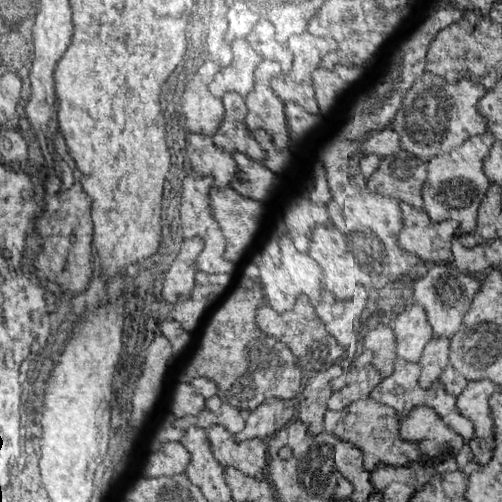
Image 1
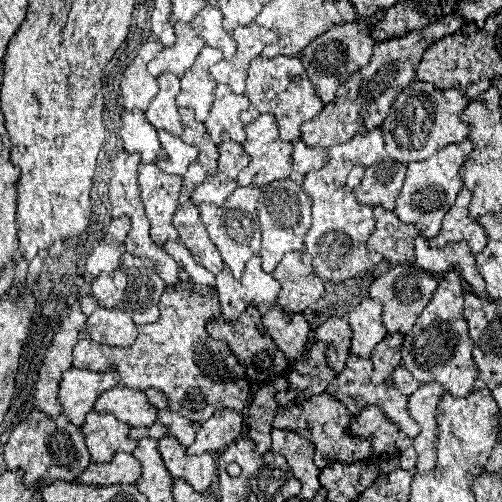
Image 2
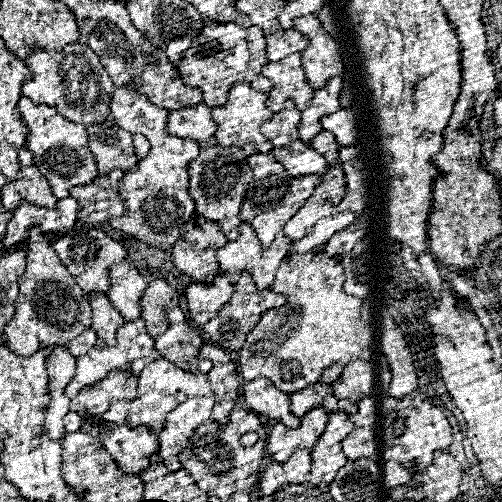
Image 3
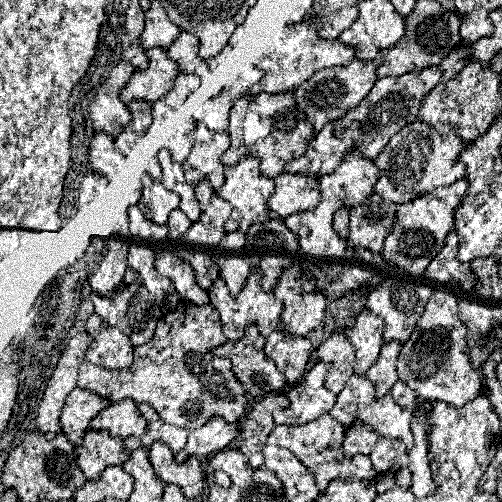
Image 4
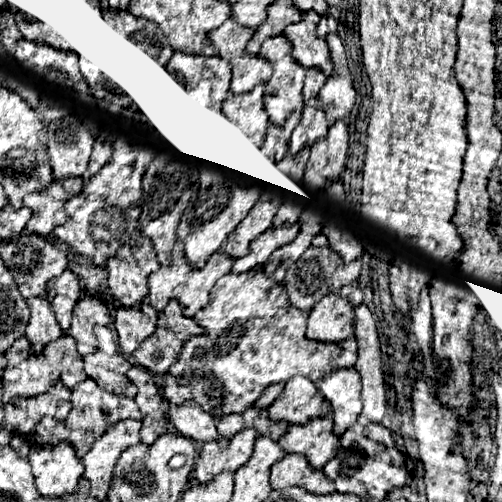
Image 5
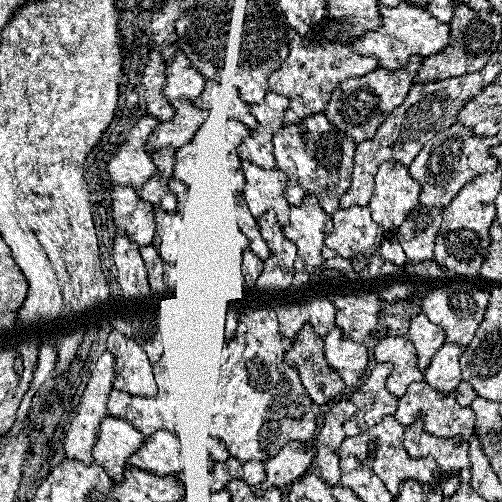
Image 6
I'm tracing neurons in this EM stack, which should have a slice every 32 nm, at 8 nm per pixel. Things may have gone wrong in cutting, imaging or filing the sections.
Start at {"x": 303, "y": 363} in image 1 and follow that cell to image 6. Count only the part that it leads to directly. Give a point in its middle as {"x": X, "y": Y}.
{"x": 322, "y": 384}

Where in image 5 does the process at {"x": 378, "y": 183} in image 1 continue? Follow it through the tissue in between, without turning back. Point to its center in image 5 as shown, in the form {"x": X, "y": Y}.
{"x": 71, "y": 148}

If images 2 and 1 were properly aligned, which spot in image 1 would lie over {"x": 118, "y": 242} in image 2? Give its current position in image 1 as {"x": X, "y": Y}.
{"x": 192, "y": 261}

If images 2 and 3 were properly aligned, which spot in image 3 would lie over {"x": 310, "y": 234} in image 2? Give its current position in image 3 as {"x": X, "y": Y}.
{"x": 187, "y": 201}

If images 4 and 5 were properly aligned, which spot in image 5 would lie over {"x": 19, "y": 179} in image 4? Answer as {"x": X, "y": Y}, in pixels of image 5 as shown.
{"x": 406, "y": 204}

